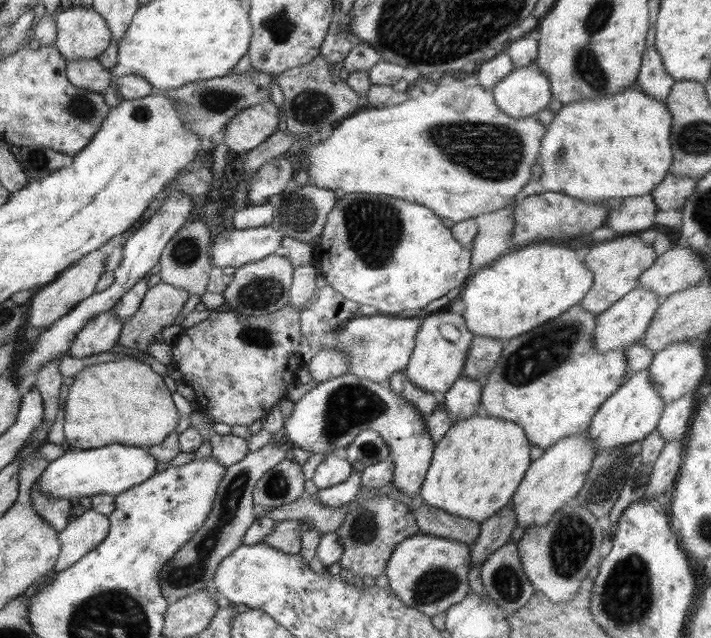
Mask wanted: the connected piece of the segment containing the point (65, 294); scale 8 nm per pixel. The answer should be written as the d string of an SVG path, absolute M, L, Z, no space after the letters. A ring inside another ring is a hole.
M99 250L84 255L74 264L66 267L51 283L44 285L39 293L34 294L30 308L26 312L25 327L42 328L50 326L55 320L71 311L81 300L95 293L97 282L106 270L106 264Z

